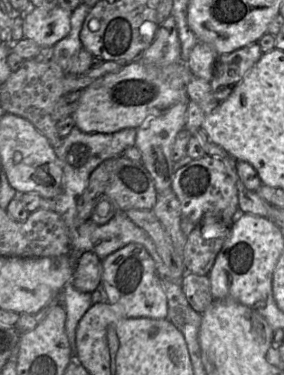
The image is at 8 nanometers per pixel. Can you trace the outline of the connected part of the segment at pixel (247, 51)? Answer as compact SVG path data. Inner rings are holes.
M257 42L219 56L210 81L214 97L219 102L226 100L262 55Z

